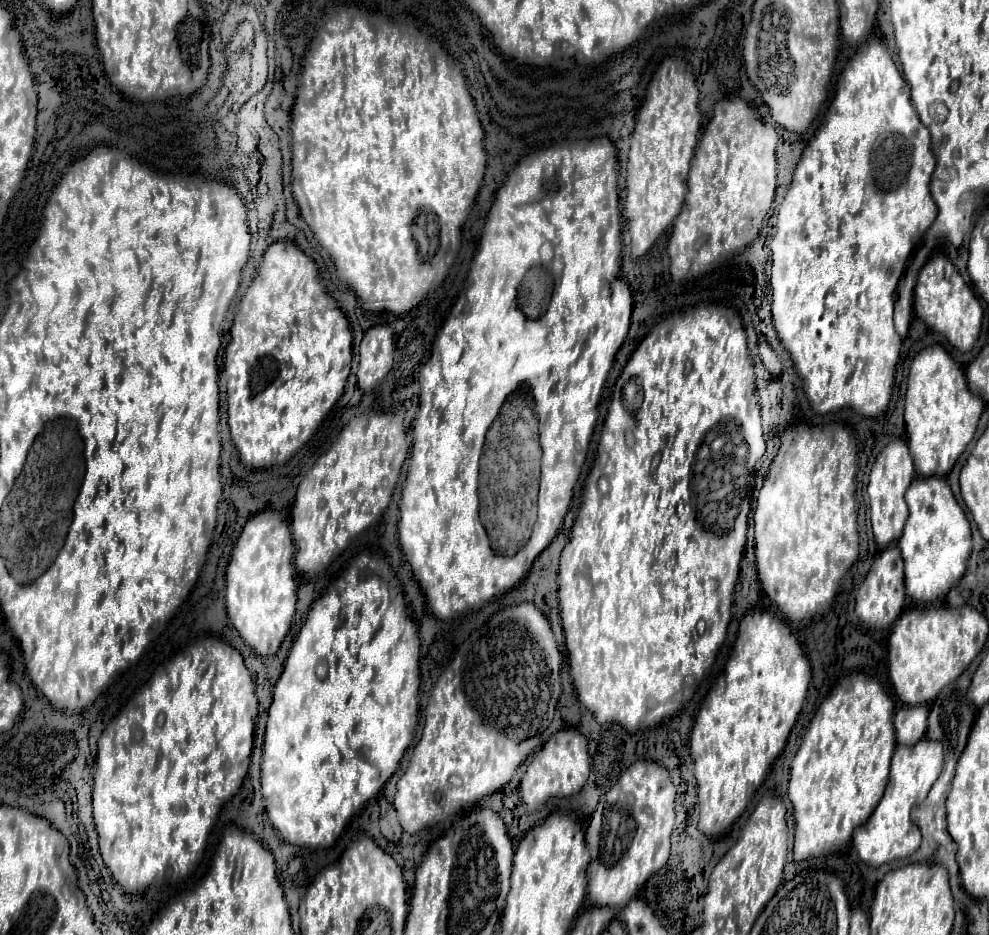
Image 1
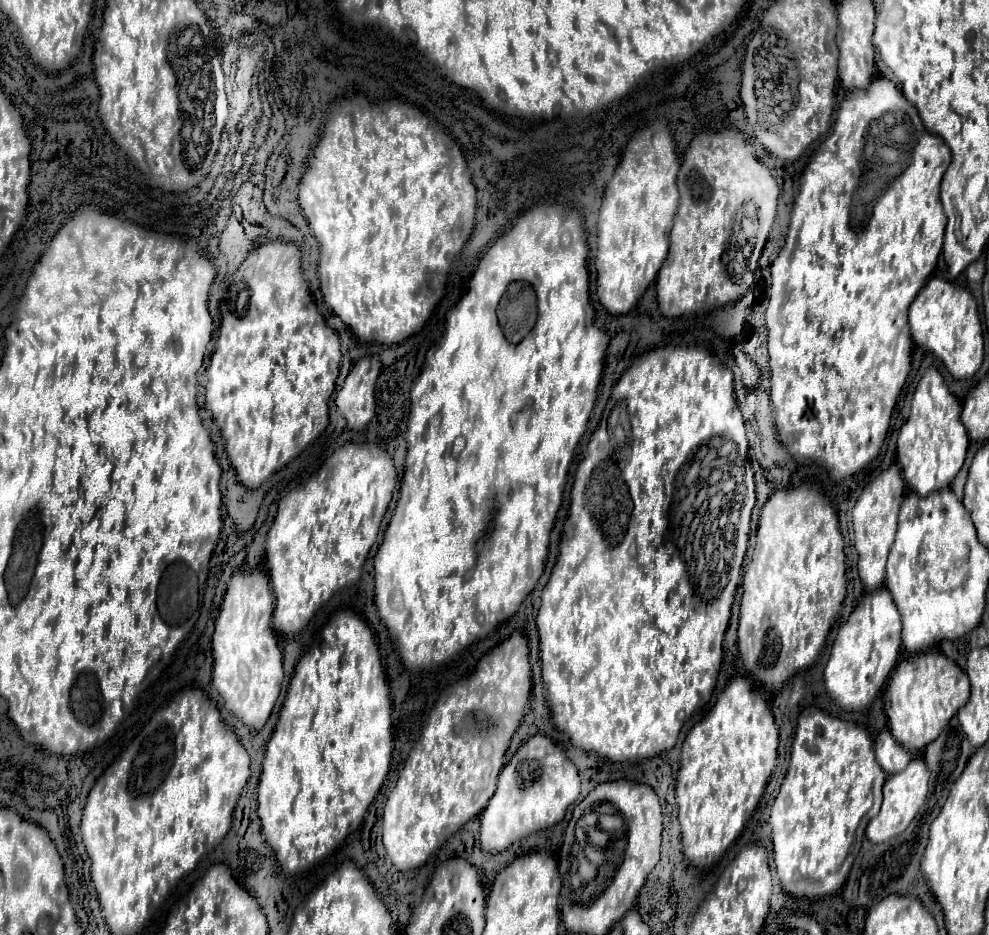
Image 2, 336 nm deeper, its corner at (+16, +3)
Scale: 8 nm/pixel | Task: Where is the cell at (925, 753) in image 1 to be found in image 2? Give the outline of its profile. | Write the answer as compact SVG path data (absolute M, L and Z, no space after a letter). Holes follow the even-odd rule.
M916 757L908 763L908 769L904 769L904 773L896 773L896 777L888 777L886 783L884 783L884 803L882 803L882 809L880 813L868 823L866 827L866 837L872 841L872 843L884 843L900 833L906 831L906 827L912 823L912 819L916 817L916 813L920 811L920 807L924 805L926 801L926 795L928 795L928 779L930 779L930 773L928 773L928 767L926 763Z

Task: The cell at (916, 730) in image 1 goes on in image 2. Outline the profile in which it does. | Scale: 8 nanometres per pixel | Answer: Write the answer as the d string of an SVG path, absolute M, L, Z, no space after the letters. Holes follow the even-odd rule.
M884 729L876 737L876 761L888 775L904 771L906 765L910 763L910 759L912 757L908 757L908 753L904 753L904 749L900 749L900 745L896 745L896 741L888 729Z

